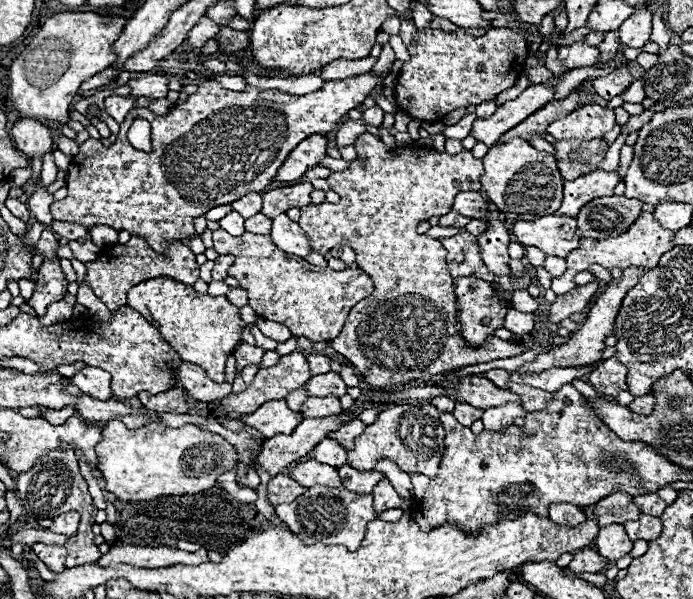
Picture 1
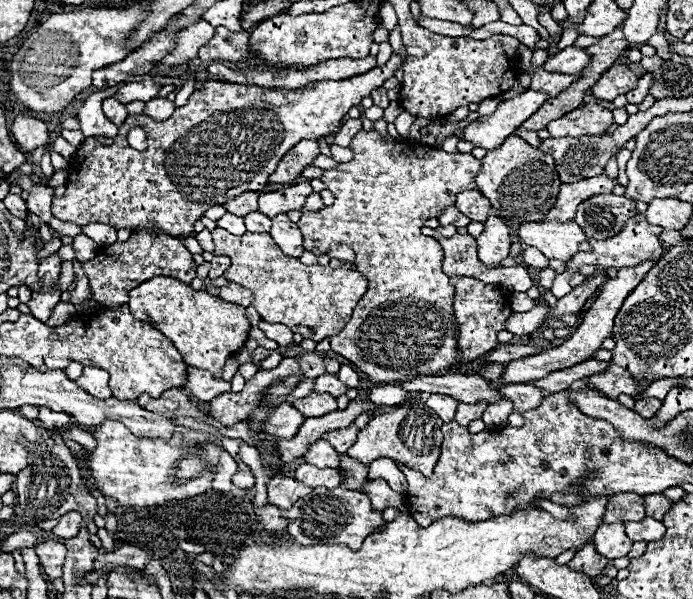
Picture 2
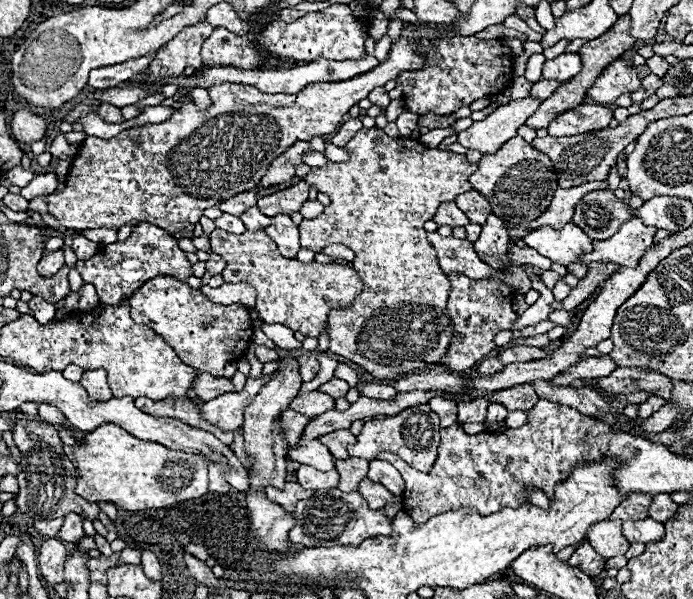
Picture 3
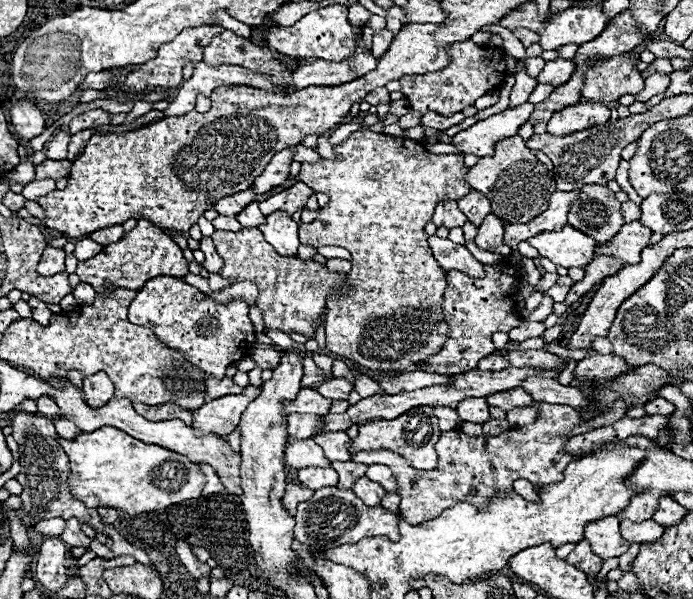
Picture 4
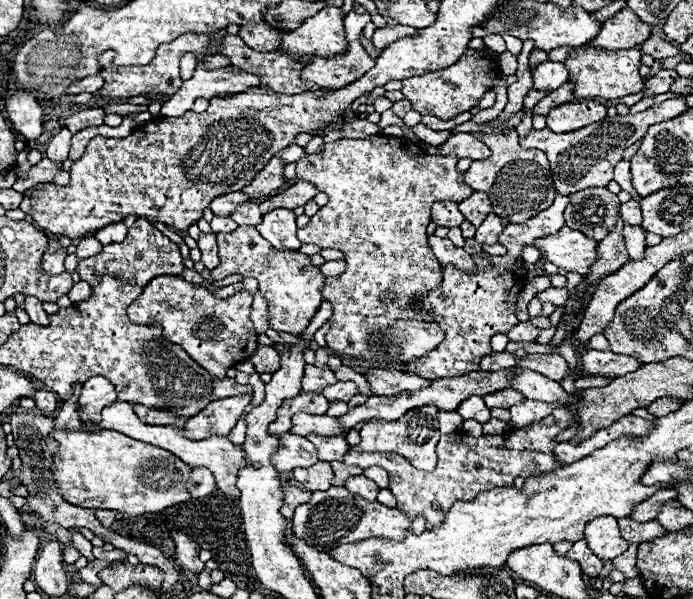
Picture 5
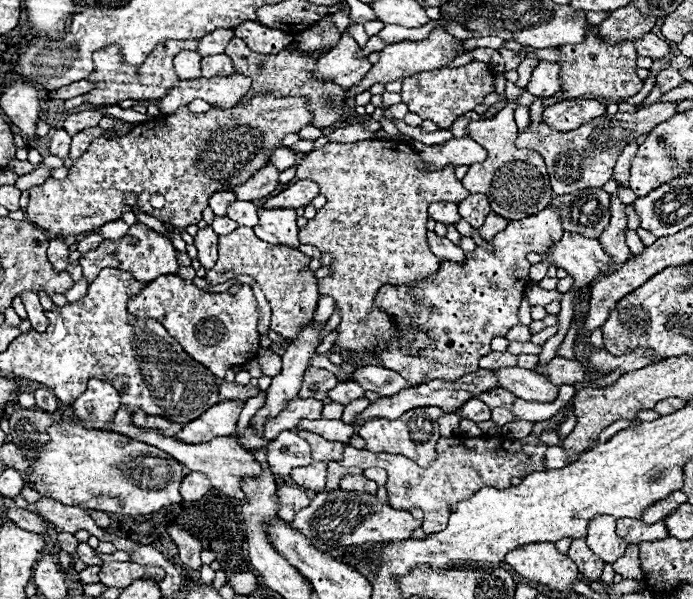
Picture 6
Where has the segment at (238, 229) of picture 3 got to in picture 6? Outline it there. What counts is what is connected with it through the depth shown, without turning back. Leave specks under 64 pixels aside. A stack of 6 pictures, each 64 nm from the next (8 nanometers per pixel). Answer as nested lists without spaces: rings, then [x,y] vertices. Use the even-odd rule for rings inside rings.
[[[216,216],[216,218],[214,218],[214,222],[212,222],[212,228],[214,228],[214,232],[216,232],[216,234],[220,234],[220,236],[222,236],[222,234],[228,234],[228,232],[236,230],[236,228],[238,228],[238,224],[236,224],[234,220],[230,220],[228,216],[224,216],[224,218],[222,218],[222,216]]]

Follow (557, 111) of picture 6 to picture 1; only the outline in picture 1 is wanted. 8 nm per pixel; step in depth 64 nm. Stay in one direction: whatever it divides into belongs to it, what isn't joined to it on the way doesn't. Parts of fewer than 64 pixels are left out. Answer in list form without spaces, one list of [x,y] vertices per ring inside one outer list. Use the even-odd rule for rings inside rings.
[[[588,104],[582,108],[576,108],[572,114],[568,114],[562,120],[556,120],[548,126],[548,134],[556,140],[594,140],[604,138],[606,132],[610,132],[616,126],[614,112],[608,108],[602,108],[598,104]]]

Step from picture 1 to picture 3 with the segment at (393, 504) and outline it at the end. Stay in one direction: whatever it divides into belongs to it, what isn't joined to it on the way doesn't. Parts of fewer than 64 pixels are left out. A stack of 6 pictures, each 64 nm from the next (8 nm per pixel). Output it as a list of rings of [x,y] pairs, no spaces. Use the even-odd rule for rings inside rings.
[[[364,478],[364,480],[360,482],[358,492],[364,496],[364,500],[368,502],[368,506],[370,506],[372,510],[380,510],[380,508],[384,508],[386,504],[402,504],[402,496],[394,496],[394,494],[388,492],[382,484],[370,482],[368,478]]]

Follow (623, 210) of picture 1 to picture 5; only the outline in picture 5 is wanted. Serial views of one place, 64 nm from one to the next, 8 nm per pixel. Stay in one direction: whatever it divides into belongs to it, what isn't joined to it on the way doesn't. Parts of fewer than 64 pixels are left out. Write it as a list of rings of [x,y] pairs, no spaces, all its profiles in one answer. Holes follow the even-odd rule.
[[[584,188],[570,196],[564,218],[568,228],[576,228],[600,242],[616,226],[618,210],[618,198],[606,188]]]

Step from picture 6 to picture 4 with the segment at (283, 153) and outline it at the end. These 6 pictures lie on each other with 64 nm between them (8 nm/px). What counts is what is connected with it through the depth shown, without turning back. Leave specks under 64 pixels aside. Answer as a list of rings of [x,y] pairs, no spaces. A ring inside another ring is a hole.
[[[298,146],[294,156],[296,156],[296,162],[308,162],[308,164],[314,164],[316,160],[322,160],[320,154],[316,154],[314,150],[310,150],[310,148],[306,148],[306,146]]]

